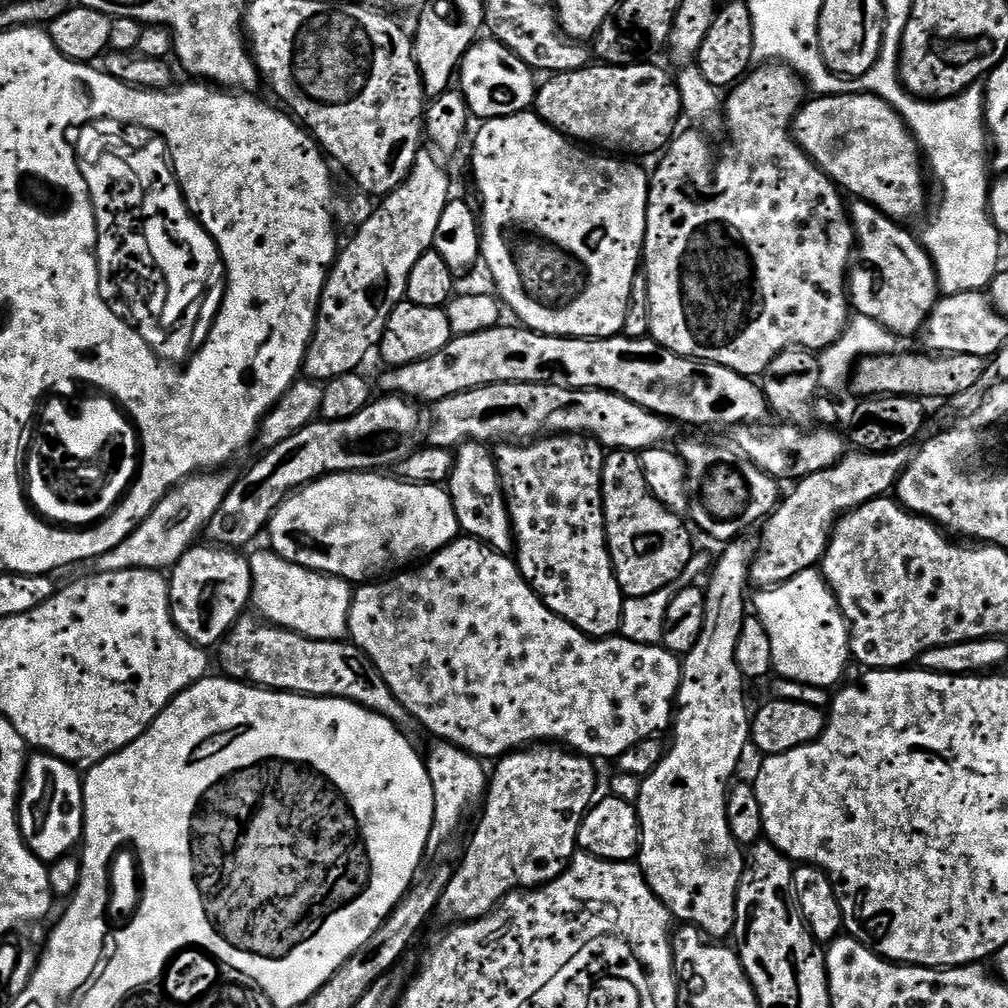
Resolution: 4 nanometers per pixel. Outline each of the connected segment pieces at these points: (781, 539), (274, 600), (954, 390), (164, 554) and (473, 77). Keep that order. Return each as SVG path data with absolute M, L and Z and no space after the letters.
M912 446L893 452L852 450L834 466L795 481L793 488L796 489L781 499L759 529L761 532L756 556L752 560L751 583L760 590L773 588L782 582L790 582L794 574L816 568L824 559L832 529L841 516L866 502L887 497L914 457L916 448Z
M271 550L251 553L250 563L251 603L267 623L297 632L311 640L342 640L348 636L348 619L354 588L347 580L306 570L294 562L286 562L286 558Z
M897 350L891 356L865 358L857 363L850 376L850 388L857 392L860 398L875 398L878 396L915 396L929 398L933 396L936 402L943 402L949 396L962 394L962 390L970 390L978 378L982 378L988 369L988 360L974 354L923 354Z
M197 474L177 484L171 492L167 492L154 506L154 510L140 525L125 538L119 546L114 546L110 554L102 554L94 561L96 572L117 572L131 568L171 569L173 564L188 553L200 532L203 533L217 513L218 507L225 500L226 494L232 489L233 477L224 474Z
M481 38L470 46L458 69L458 90L466 98L466 106L477 121L506 118L527 112L535 105L538 81L534 69L518 54L491 38Z

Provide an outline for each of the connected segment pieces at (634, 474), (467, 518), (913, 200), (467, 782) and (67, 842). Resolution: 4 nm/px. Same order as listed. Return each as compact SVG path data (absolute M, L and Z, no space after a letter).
M609 451L604 457L602 490L608 549L625 597L650 595L670 586L693 556L692 536L688 533L689 525L684 525L677 513L662 506L650 486L646 486L639 455Z
M476 440L459 445L455 449L456 461L446 485L448 497L452 500L454 514L460 523L463 535L472 536L496 552L511 553L514 548L512 519L508 513L508 498L500 485L493 449Z
M862 92L843 93L840 96L821 95L809 99L792 121L792 135L800 149L849 197L865 200L897 222L909 222L915 216L925 215L929 207L928 188L924 185L926 164L920 145L908 129L907 122L882 98Z
M436 742L433 745L433 748L426 752L430 786L434 786L434 822L430 826L428 839L428 852L432 854L459 830L464 815L471 808L479 809L483 805L490 779L485 761L480 757L472 756L447 742Z
M32 754L24 769L24 786L20 790L20 833L26 846L39 860L51 862L60 860L73 851L72 847L81 843L84 835L84 781L81 773L72 765L56 756Z

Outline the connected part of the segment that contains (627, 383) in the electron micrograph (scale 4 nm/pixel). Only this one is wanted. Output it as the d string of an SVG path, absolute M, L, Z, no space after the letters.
M497 326L484 329L480 333L453 335L452 340L446 342L442 350L438 350L438 354L402 368L389 367L384 370L388 372L380 376L381 393L395 394L409 401L431 406L442 398L450 398L454 394L491 384L549 384L563 388L596 388L600 392L613 392L677 425L697 424L700 428L731 430L741 424L763 425L763 420L770 416L764 389L753 377L743 376L714 362L679 356L663 348L657 340L630 338L623 334L597 340L580 340L577 336L547 336L541 332L531 332L523 326L515 327Z

